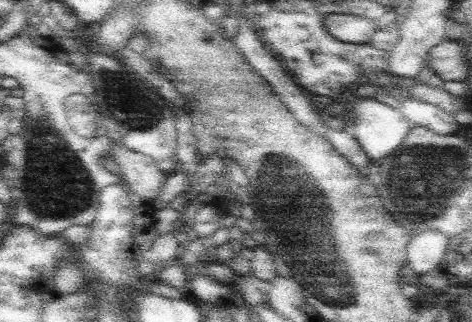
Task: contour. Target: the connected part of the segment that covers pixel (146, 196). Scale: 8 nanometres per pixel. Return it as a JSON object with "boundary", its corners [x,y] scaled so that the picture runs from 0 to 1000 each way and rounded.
{"boundary":[[[250,447],[237,453],[233,484],[250,509],[258,559],[280,584],[280,596],[292,602],[292,615],[305,627],[326,634],[356,559],[356,547],[335,528],[326,497]]]}

